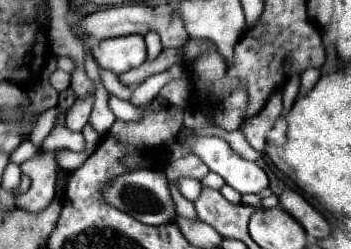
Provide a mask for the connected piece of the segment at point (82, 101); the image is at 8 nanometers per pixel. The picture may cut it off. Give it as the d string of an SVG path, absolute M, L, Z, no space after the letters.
M85 95L85 97L77 97L75 103L67 109L65 113L65 123L69 123L71 131L81 131L83 125L87 123L91 109L93 109L93 95Z

